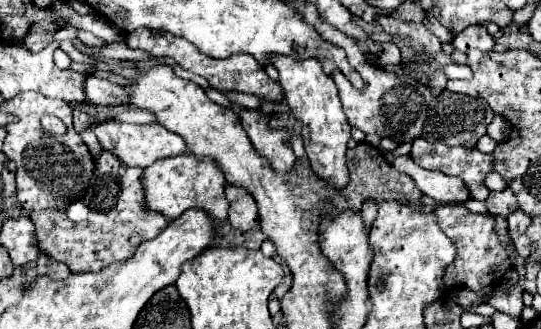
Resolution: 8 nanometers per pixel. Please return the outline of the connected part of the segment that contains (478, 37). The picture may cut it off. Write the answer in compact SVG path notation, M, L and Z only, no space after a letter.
M469 26L463 32L455 34L453 40L453 48L467 52L467 50L493 50L495 46L495 38L481 26Z

